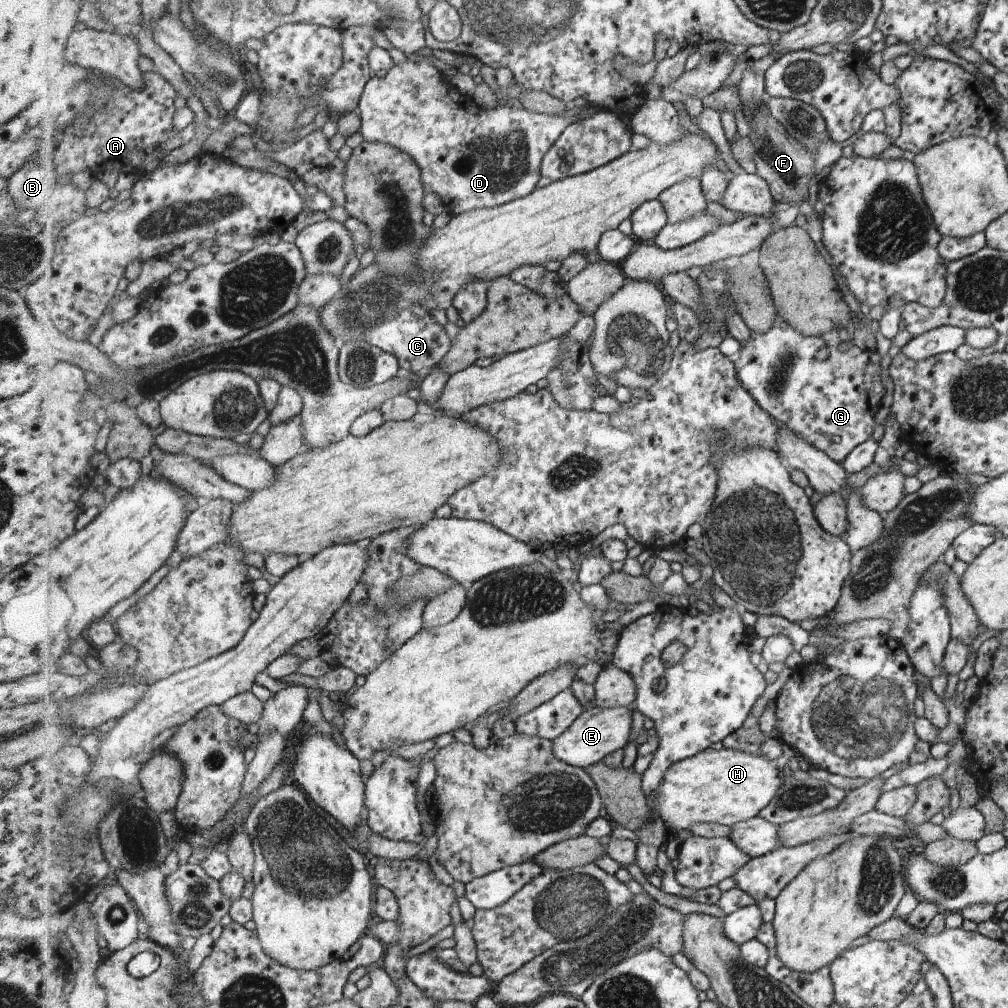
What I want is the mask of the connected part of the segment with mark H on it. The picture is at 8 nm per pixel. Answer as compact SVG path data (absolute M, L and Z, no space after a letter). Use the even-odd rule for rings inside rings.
M709 748L675 764L650 803L654 814L663 818L670 834L699 822L718 822L732 827L737 822L758 817L788 781L788 777L783 780L779 776L775 760L743 750Z

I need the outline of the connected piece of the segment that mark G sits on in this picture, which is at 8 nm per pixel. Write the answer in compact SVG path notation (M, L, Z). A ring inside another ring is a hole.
M777 318L767 332L751 332L734 363L742 385L758 400L765 412L777 423L790 428L839 463L843 464L847 456L867 442L875 432L875 414L879 412L886 392L881 383L881 358L875 350L857 346L846 328L831 330L823 336L805 337L794 330L793 326ZM822 348L827 348L829 356L819 361L815 354Z

